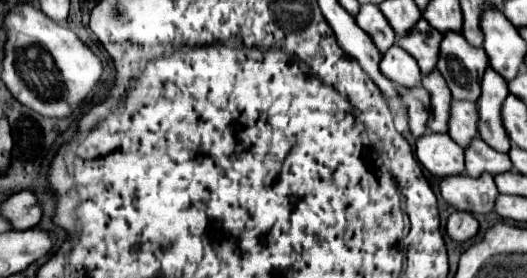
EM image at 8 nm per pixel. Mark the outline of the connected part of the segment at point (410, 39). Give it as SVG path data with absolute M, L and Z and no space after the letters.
M420 19L408 35L396 37L396 45L408 51L418 61L422 73L430 73L430 69L436 67L438 41L442 41L442 33L430 27L426 19Z

